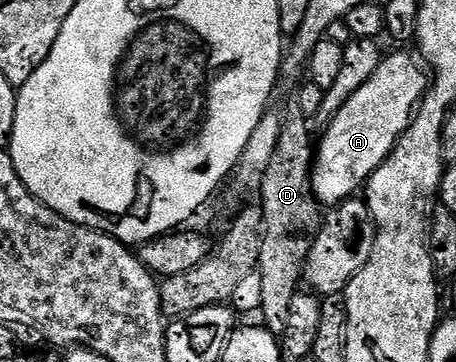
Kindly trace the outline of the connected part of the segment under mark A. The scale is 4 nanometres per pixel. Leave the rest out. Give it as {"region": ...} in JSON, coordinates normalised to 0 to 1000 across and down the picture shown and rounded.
{"region":[[[868,138],[862,155],[844,152],[833,169],[829,193],[811,204],[811,227],[789,240],[759,293],[741,304],[741,315],[708,356],[711,378],[700,378],[697,406],[689,420],[689,461],[684,470],[684,525],[704,566],[735,569],[752,552],[770,552],[781,530],[805,511],[807,497],[842,453],[842,439],[868,409],[886,362],[904,337],[906,318],[943,240],[943,210],[921,191],[923,169],[895,146],[895,138]]]}

